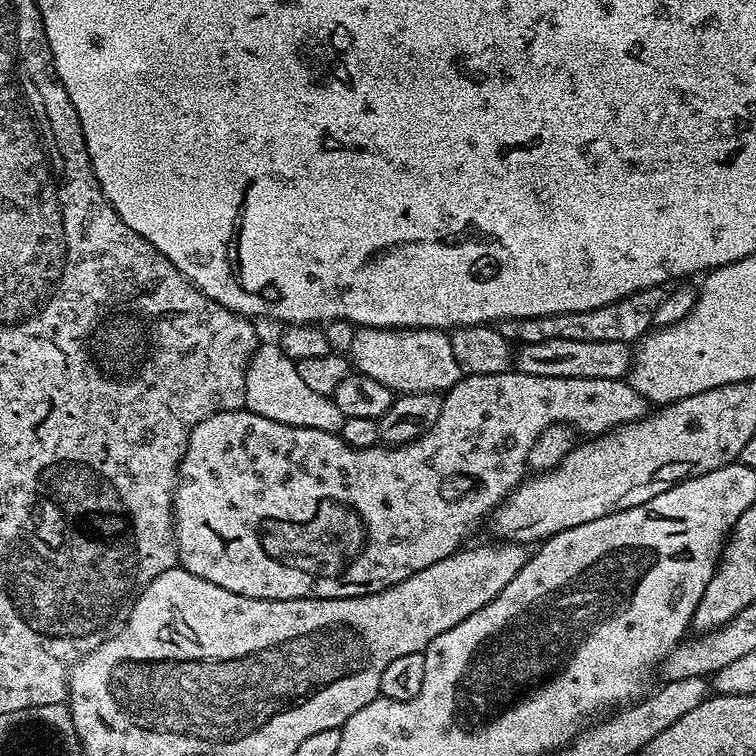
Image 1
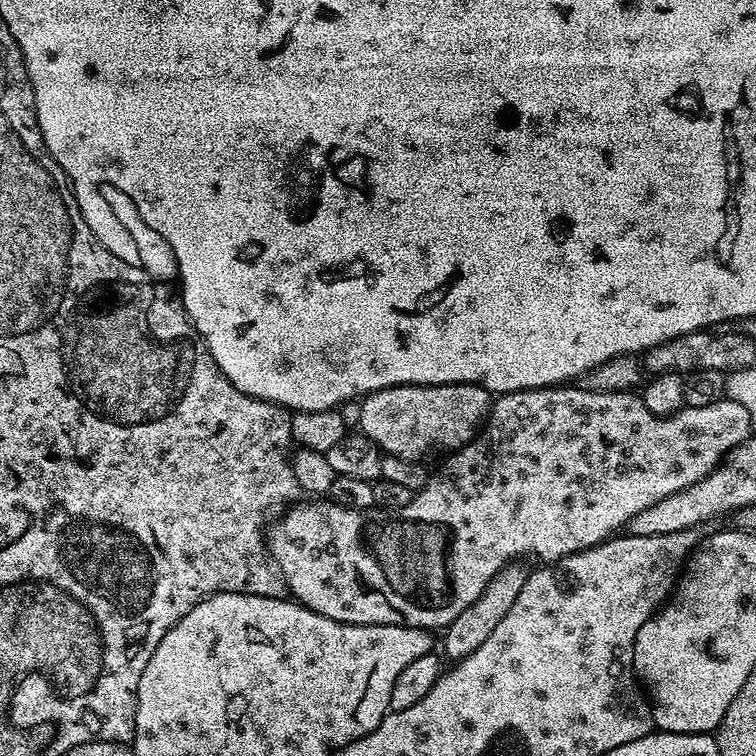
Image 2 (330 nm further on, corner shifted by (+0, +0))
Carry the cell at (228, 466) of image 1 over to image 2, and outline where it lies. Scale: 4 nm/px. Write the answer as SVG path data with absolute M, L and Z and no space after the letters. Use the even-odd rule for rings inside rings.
M553 386L505 392L495 397L492 411L477 431L476 437L465 448L455 449L447 457L449 460L413 495L412 501L395 513L396 524L384 524L383 518L379 516L381 513L376 510L348 508L345 504L334 504L328 498L312 498L309 499L312 500L309 504L293 503L267 529L266 547L269 557L278 569L283 587L292 591L289 592L291 599L326 618L334 618L334 622L393 624L407 628L444 630L454 622L454 618L462 614L462 610L466 610L484 593L494 574L498 574L507 564L524 558L520 556L537 556L540 562L555 562L564 556L598 546L604 540L611 540L621 530L627 529L630 518L634 518L634 514L642 514L646 506L654 506L654 502L662 502L662 498L670 498L670 494L678 494L678 490L686 490L694 486L694 482L702 482L706 474L719 468L724 457L744 443L753 432L754 422L746 406L734 402L731 398L714 402L714 406L684 406L679 412L670 413L668 416L656 416L635 391L591 392L579 386Z

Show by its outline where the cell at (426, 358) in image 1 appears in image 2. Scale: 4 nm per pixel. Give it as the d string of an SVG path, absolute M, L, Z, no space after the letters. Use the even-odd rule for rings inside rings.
M403 384L383 388L363 397L359 431L369 436L381 453L420 462L427 452L465 448L487 420L493 403L493 393L480 384Z

